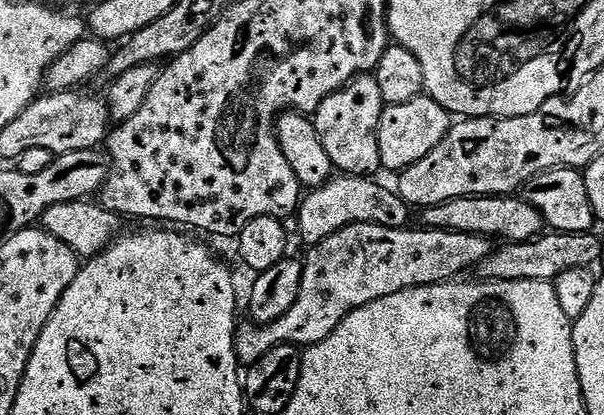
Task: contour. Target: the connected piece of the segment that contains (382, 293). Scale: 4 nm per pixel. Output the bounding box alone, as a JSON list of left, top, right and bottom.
[237,224,495,366]

